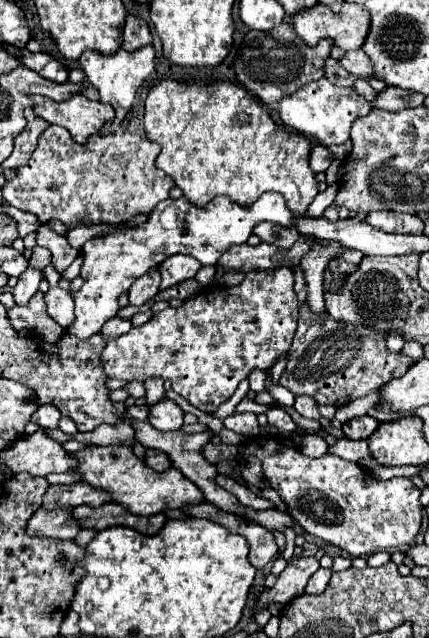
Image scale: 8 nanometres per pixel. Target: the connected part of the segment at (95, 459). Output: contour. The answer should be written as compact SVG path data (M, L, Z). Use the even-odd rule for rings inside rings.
M85 447L77 453L71 453L71 457L77 459L77 467L71 471L79 473L81 481L87 481L91 487L103 489L111 495L113 503L119 503L133 515L155 515L167 509L181 509L183 505L203 501L199 487L183 477L179 469L171 467L163 473L147 469L147 465L133 455L131 447Z

